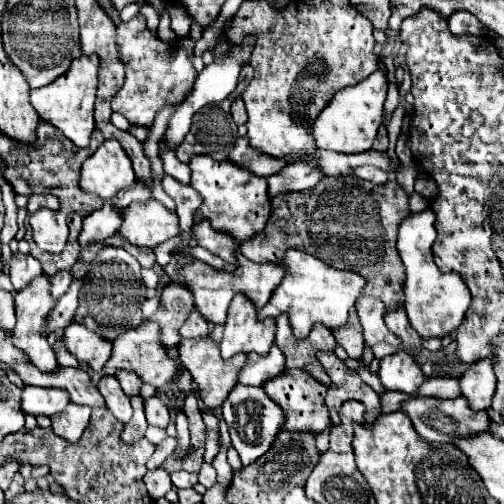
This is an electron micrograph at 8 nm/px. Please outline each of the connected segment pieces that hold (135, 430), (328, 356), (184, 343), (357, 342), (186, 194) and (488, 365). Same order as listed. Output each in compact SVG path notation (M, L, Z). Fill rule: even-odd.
M133 396L133 408L135 408L135 402L137 402L137 408L135 408L135 416L131 418L131 422L125 424L123 432L121 432L121 440L125 444L133 444L137 442L143 434L145 434L145 428L147 428L147 422L145 422L145 412L143 412L143 400L139 400L139 396ZM141 404L141 406L139 406Z
M329 350L321 352L321 354L317 354L317 358L331 376L331 386L329 386L329 392L325 398L331 422L337 424L339 408L343 402L357 400L357 402L365 404L365 422L373 424L381 416L381 402L379 402L379 396L375 394L375 390L371 386L367 386L355 370L347 368L345 362L339 360L333 352L329 352Z
M205 336L205 338L199 338L199 340L195 340L195 338L181 340L179 358L181 358L183 366L189 370L189 374L193 376L193 380L199 384L199 396L201 396L205 408L209 408L209 410L215 410L225 402L229 392L237 384L241 368L247 364L247 354L237 354L237 356L233 356L229 360L223 360L221 354L219 354L219 344L213 342L211 336Z
M355 312L349 316L349 326L335 330L333 334L335 334L337 344L341 344L351 358L361 358L361 352L363 352L363 348L361 348L361 324L359 324L359 318Z
M169 174L163 176L163 190L177 204L177 216L179 216L181 232L183 234L189 234L191 232L191 226L193 226L193 210L197 210L197 206L201 204L201 196L191 186L177 182Z
M483 358L473 362L461 376L461 394L469 398L473 410L487 410L495 394L495 372L493 358Z

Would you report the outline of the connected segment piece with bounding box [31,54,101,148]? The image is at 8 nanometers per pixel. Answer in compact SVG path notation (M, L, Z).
M97 54L81 56L71 64L67 74L59 76L55 82L51 82L43 88L31 90L31 102L33 102L33 108L37 110L39 118L57 126L79 148L89 146L89 138L91 138L91 132L95 128L93 104L95 104L95 94L97 94L99 64L101 62L99 62Z

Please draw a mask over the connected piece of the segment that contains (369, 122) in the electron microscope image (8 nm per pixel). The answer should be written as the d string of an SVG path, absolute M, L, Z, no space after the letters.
M377 70L369 78L337 92L333 96L333 102L313 122L311 134L317 142L317 148L325 148L325 150L333 150L333 152L369 150L377 136L377 128L383 122L381 114L383 114L385 96L387 96L387 76L383 74L383 70Z

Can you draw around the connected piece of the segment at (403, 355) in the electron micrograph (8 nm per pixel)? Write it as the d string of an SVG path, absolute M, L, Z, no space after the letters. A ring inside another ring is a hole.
M399 350L391 356L385 356L381 360L381 368L379 368L377 374L379 374L381 384L387 390L405 392L409 396L413 396L425 380L417 362L403 350Z

